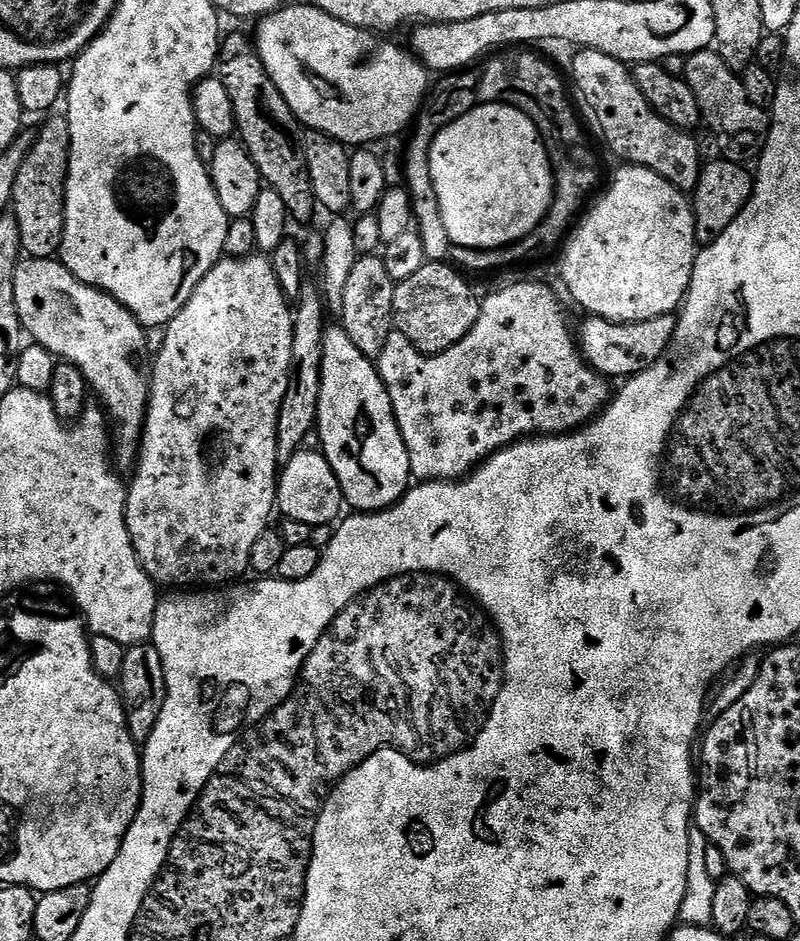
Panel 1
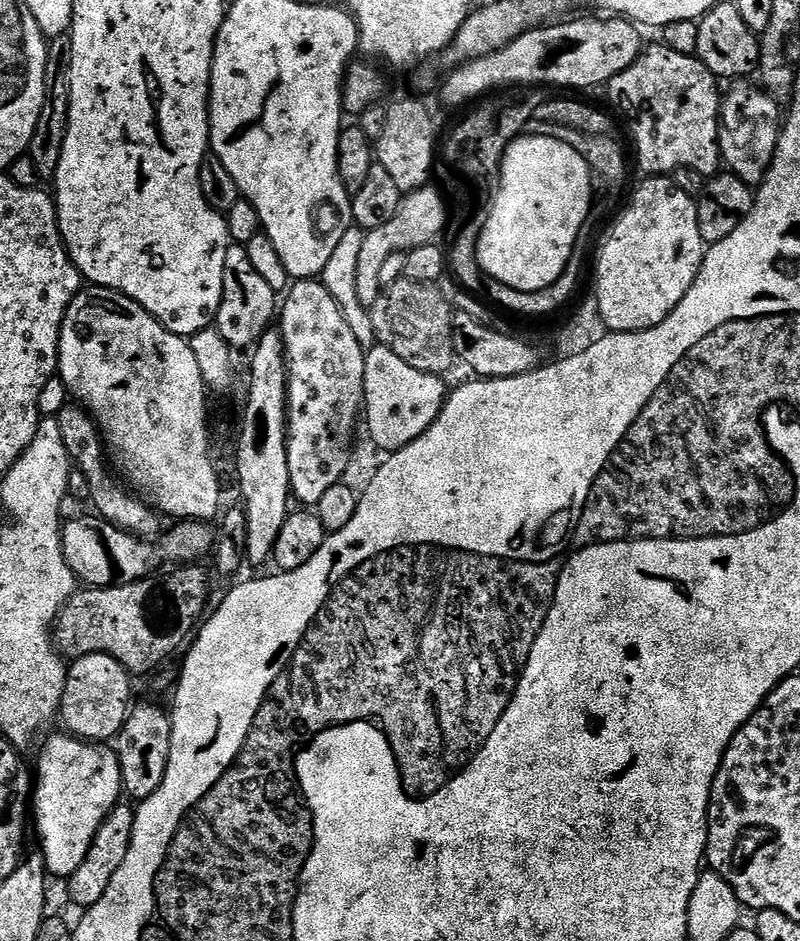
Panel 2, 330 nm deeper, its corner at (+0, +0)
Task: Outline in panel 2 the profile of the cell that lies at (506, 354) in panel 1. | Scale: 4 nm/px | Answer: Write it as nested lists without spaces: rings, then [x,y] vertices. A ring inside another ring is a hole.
[[[390,347],[367,349],[364,358],[364,408],[373,442],[391,454],[417,440],[444,409],[446,387],[443,382],[439,375],[419,372]]]

